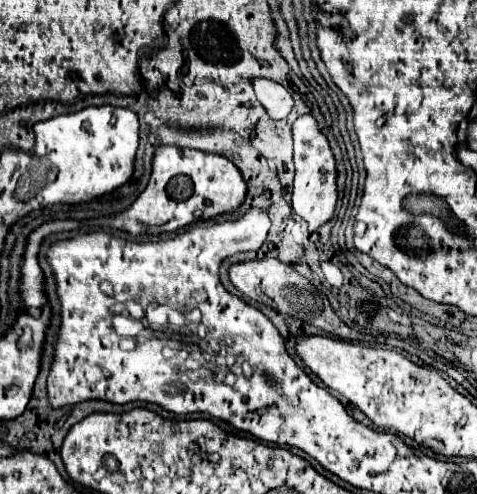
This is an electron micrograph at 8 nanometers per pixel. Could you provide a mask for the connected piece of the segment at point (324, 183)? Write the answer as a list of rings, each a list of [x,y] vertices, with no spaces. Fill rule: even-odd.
[[[301,115],[293,123],[293,141],[295,141],[295,185],[293,185],[293,211],[301,215],[311,231],[317,231],[323,223],[333,217],[337,203],[337,171],[335,159],[329,149],[325,135],[319,131],[311,115]]]

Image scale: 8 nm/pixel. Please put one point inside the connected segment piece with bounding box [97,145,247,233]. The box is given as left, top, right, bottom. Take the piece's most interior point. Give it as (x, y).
(182, 180)

